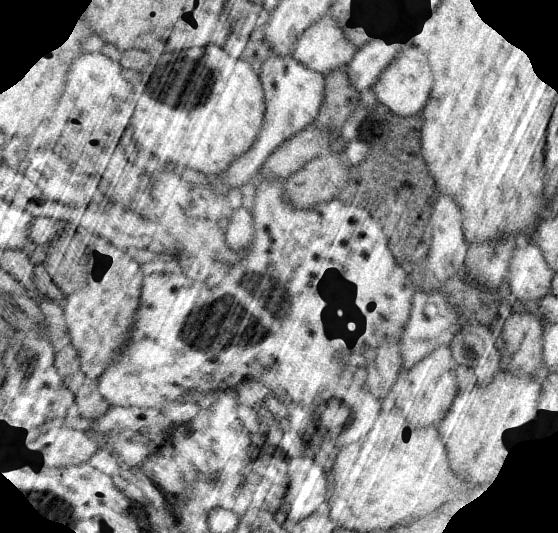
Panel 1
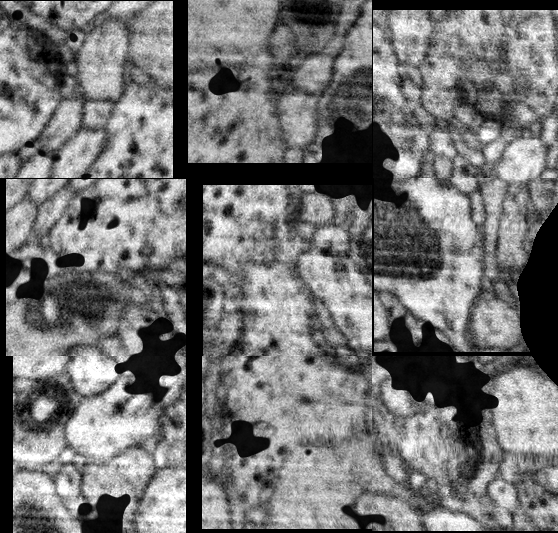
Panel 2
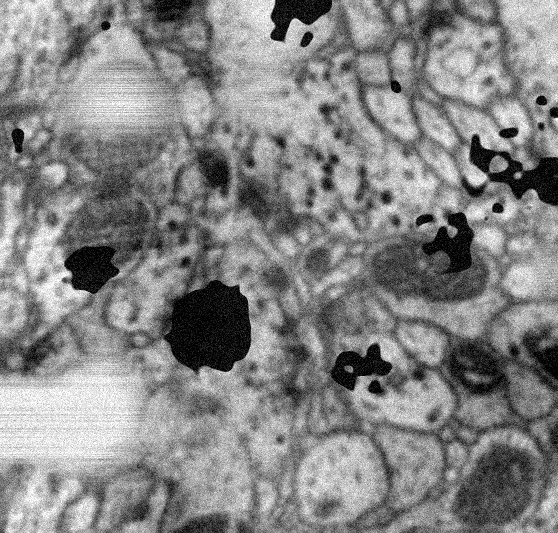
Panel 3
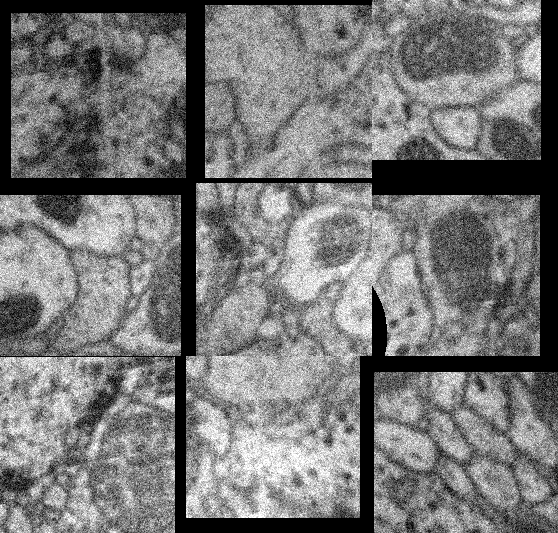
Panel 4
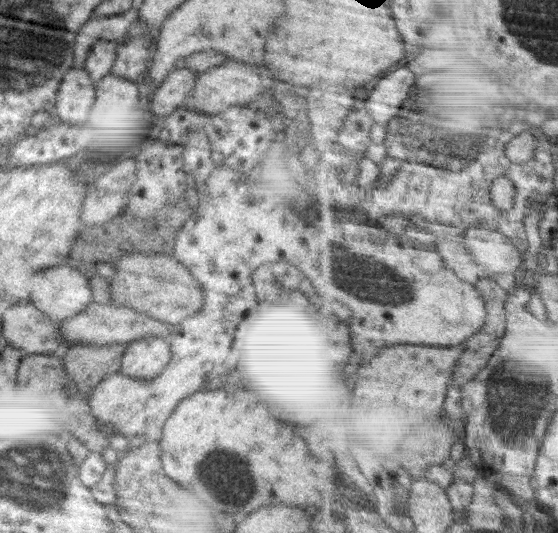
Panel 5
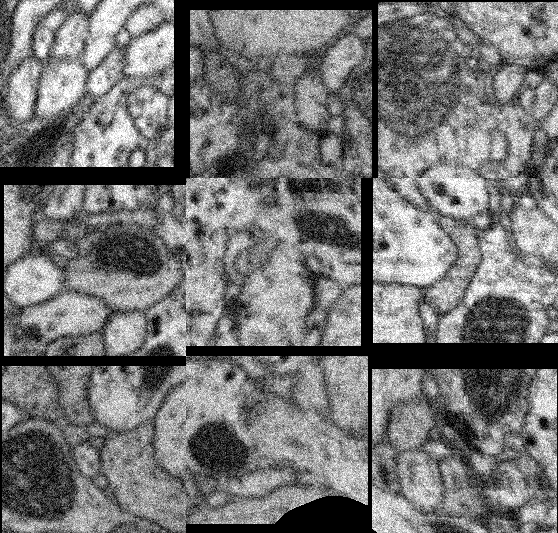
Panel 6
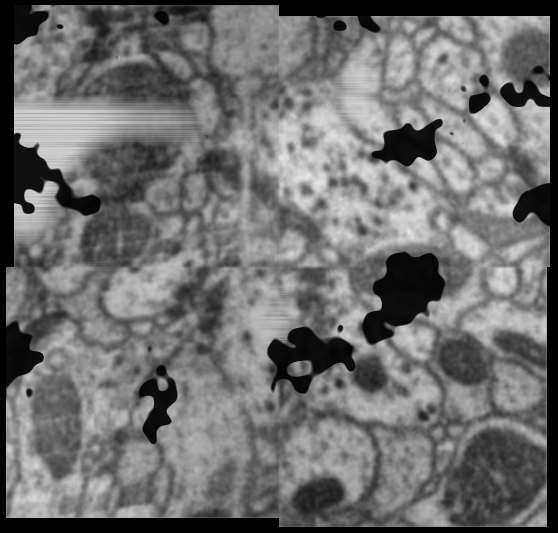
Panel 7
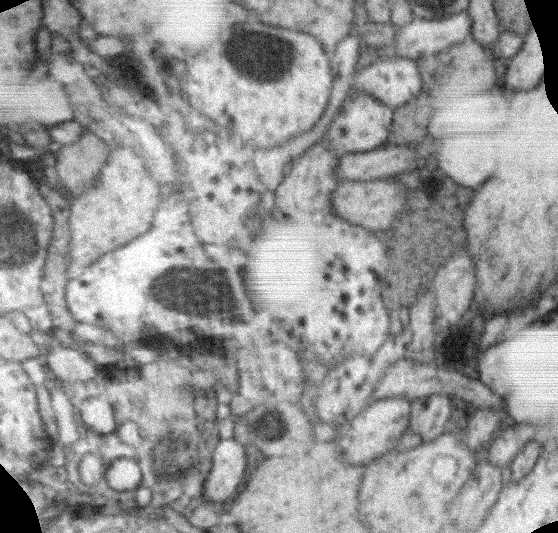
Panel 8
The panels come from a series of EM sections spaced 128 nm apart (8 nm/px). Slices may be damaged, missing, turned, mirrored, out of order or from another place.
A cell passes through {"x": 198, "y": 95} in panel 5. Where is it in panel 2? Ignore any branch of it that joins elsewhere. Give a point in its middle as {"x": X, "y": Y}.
{"x": 73, "y": 160}

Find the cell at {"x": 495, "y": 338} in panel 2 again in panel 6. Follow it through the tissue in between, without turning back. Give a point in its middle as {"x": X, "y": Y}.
{"x": 537, "y": 233}

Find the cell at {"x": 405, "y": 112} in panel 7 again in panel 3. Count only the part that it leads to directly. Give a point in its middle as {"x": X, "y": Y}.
{"x": 432, "y": 121}

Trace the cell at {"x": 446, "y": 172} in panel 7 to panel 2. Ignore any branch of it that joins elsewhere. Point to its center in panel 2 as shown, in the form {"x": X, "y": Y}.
{"x": 19, "y": 223}

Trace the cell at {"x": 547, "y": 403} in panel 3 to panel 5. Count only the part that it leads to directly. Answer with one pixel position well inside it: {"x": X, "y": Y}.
{"x": 42, "y": 384}

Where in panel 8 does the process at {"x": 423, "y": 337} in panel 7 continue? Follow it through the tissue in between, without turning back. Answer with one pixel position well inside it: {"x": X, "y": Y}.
{"x": 362, "y": 124}

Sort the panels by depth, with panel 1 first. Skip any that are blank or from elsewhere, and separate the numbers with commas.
1, 8, 5, 6, 4, 7, 3, 2

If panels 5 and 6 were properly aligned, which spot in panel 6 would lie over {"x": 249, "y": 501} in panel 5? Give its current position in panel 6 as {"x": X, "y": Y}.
{"x": 236, "y": 460}

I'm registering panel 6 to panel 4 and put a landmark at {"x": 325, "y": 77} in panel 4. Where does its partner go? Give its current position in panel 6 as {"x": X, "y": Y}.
{"x": 293, "y": 396}

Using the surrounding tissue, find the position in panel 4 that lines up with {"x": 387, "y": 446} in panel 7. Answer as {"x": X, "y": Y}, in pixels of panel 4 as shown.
{"x": 82, "y": 268}

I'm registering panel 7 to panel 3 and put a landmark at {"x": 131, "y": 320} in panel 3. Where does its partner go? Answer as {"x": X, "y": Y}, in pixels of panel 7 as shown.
{"x": 137, "y": 304}

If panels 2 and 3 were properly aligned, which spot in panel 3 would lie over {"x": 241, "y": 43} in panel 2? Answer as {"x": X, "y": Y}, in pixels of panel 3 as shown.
{"x": 249, "y": 35}

